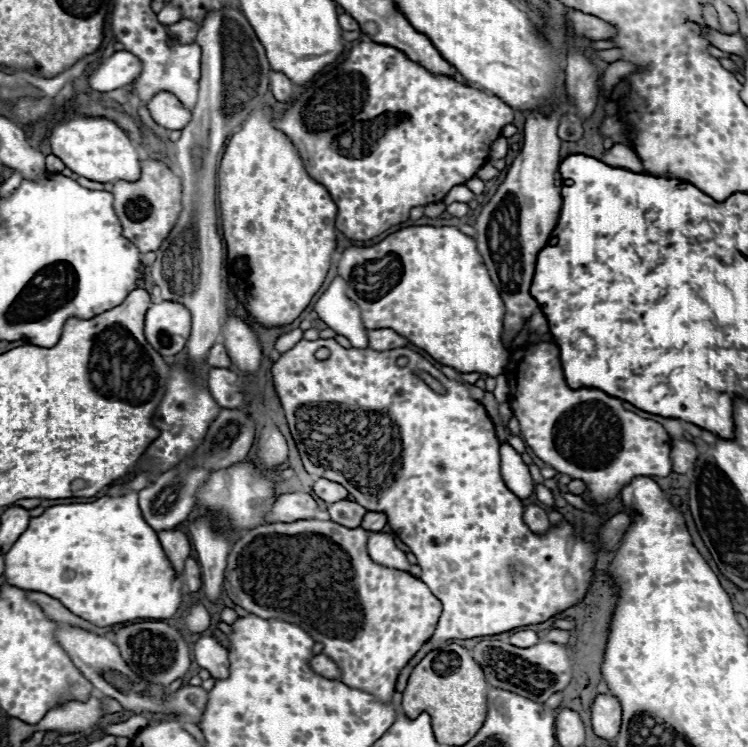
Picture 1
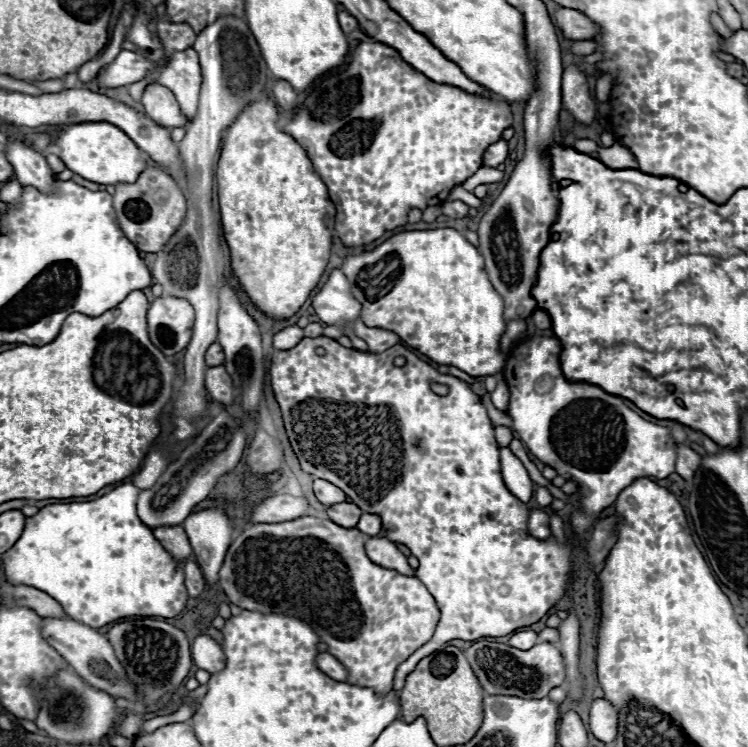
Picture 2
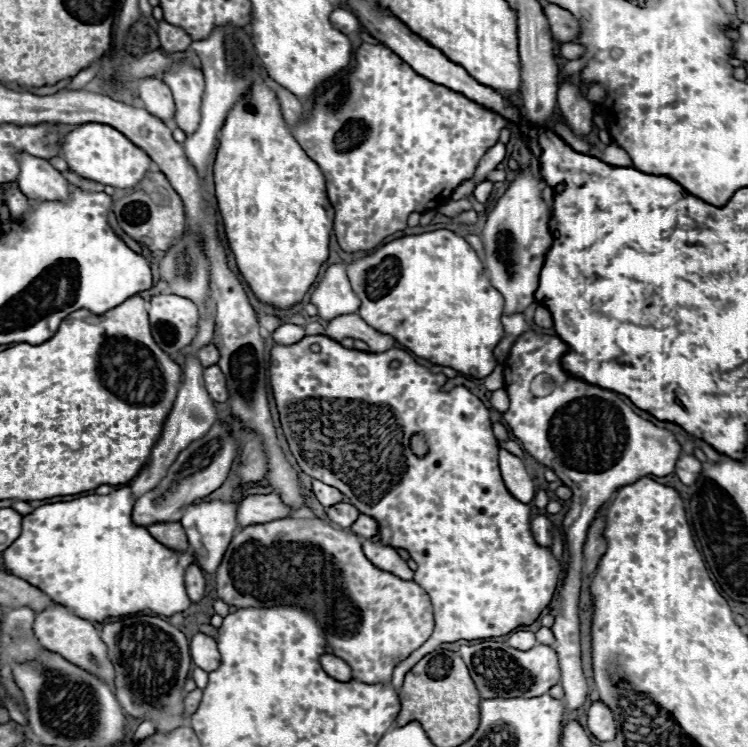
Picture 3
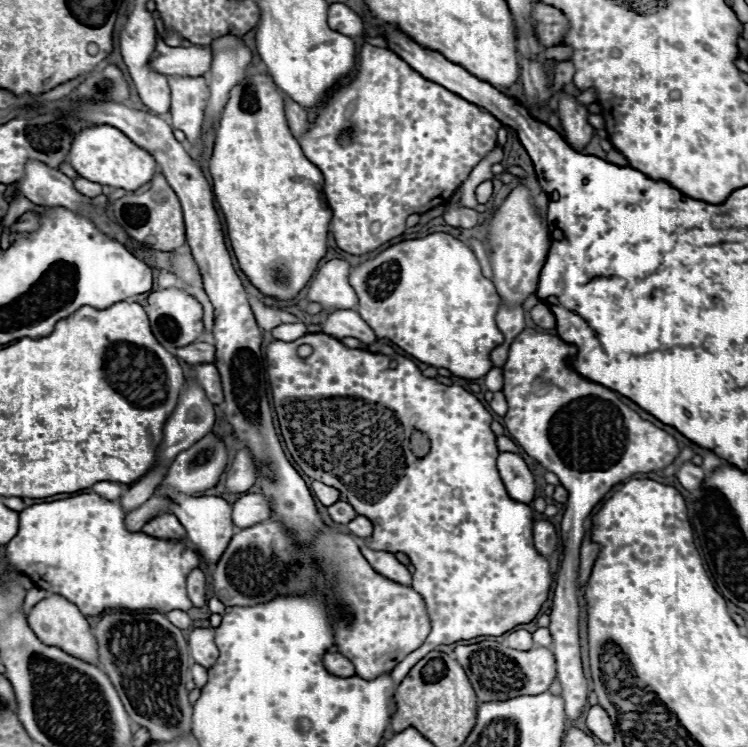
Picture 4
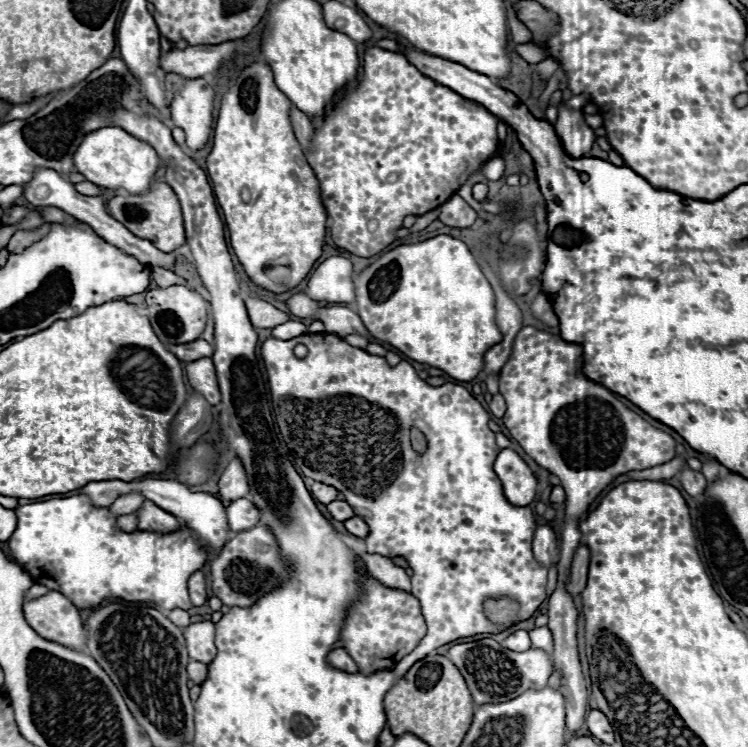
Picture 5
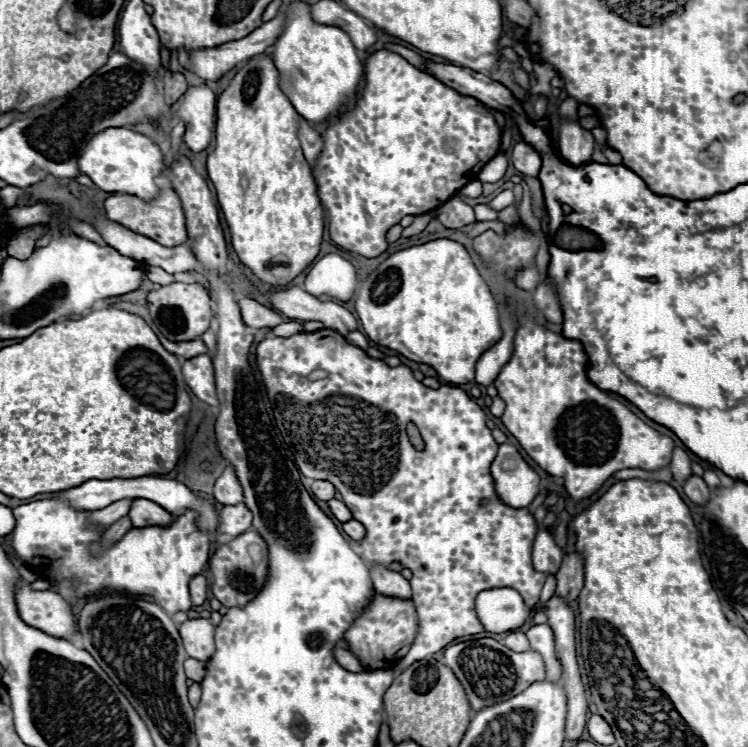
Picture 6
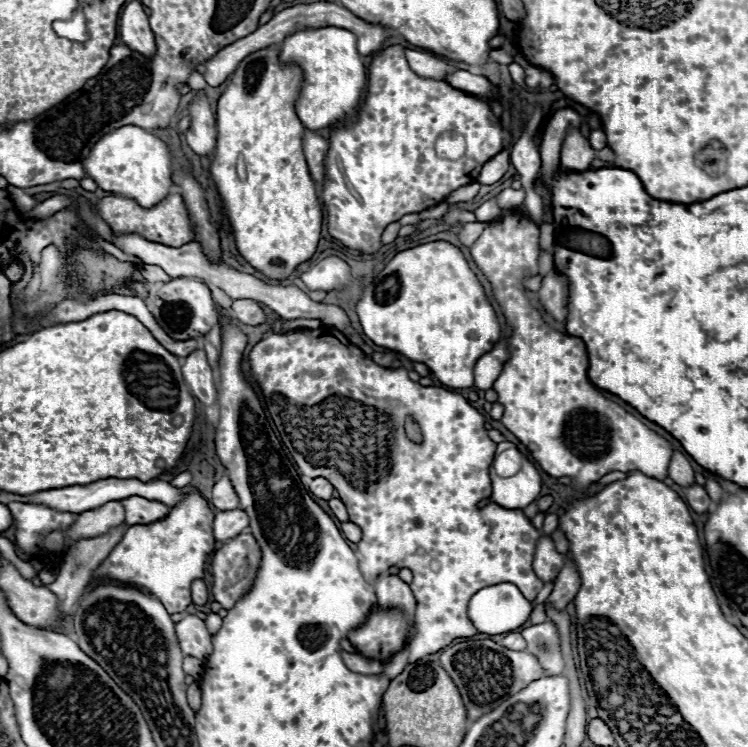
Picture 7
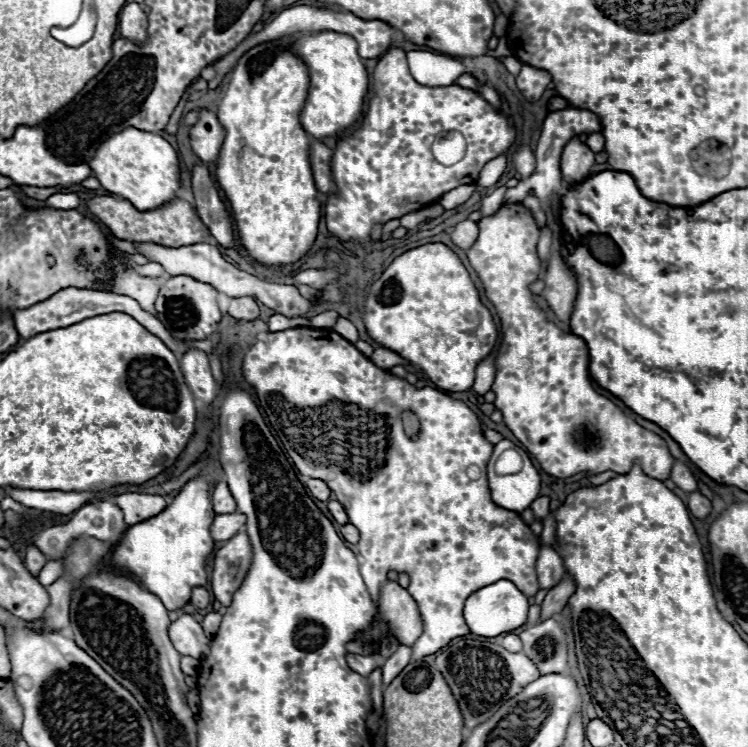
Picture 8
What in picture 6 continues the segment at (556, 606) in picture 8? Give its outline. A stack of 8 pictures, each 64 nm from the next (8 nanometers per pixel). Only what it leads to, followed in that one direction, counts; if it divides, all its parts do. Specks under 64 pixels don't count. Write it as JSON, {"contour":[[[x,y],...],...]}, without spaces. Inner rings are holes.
{"contour":[[[578,552],[564,556],[564,562],[556,574],[556,582],[558,584],[554,596],[562,598],[564,602],[578,598],[584,586],[584,566],[582,566],[582,556]]]}

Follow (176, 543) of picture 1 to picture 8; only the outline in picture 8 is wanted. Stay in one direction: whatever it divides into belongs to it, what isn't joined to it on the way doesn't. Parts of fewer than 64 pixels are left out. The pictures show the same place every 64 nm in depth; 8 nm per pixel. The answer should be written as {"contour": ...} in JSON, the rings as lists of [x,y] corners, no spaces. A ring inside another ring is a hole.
{"contour":[[[124,492],[112,498],[120,510],[124,512],[124,520],[128,526],[144,522],[166,508],[166,498],[156,494],[140,494],[140,492]]]}

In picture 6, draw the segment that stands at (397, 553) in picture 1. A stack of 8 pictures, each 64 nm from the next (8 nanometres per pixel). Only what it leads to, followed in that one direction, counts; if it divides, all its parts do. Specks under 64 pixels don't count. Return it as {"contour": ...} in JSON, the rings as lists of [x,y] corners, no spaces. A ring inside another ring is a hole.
{"contour":[[[372,566],[370,570],[374,590],[388,598],[400,598],[400,600],[412,600],[412,590],[408,580],[400,572],[392,572],[386,566]]]}

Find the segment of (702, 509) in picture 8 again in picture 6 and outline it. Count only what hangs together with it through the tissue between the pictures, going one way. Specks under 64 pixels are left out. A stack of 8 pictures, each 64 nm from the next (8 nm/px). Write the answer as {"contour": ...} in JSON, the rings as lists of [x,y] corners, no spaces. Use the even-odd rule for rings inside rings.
{"contour":[[[692,474],[692,476],[684,482],[684,494],[686,494],[694,504],[704,506],[704,502],[708,502],[710,490],[708,490],[708,486],[706,486],[706,482],[704,482],[702,478],[698,478],[698,476]]]}

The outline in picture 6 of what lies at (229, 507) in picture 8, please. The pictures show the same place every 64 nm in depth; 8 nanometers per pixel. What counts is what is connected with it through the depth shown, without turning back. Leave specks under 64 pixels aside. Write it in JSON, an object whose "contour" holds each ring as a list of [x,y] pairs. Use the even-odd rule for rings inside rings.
{"contour":[[[228,466],[222,476],[216,480],[214,484],[214,500],[222,506],[234,506],[240,504],[244,500],[242,496],[242,488],[238,484],[238,478],[234,474],[234,468]]]}

